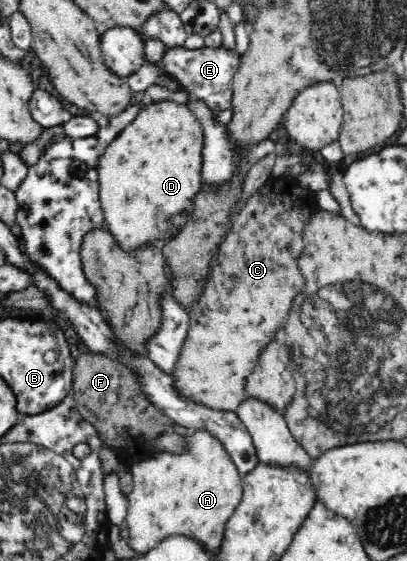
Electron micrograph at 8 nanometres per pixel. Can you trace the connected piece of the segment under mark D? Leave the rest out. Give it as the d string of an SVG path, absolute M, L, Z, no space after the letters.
M171 99L153 100L143 104L131 120L104 149L98 161L98 196L105 225L115 240L130 250L143 244L159 245L168 234L168 217L187 207L199 193L203 132L201 124L186 104Z

